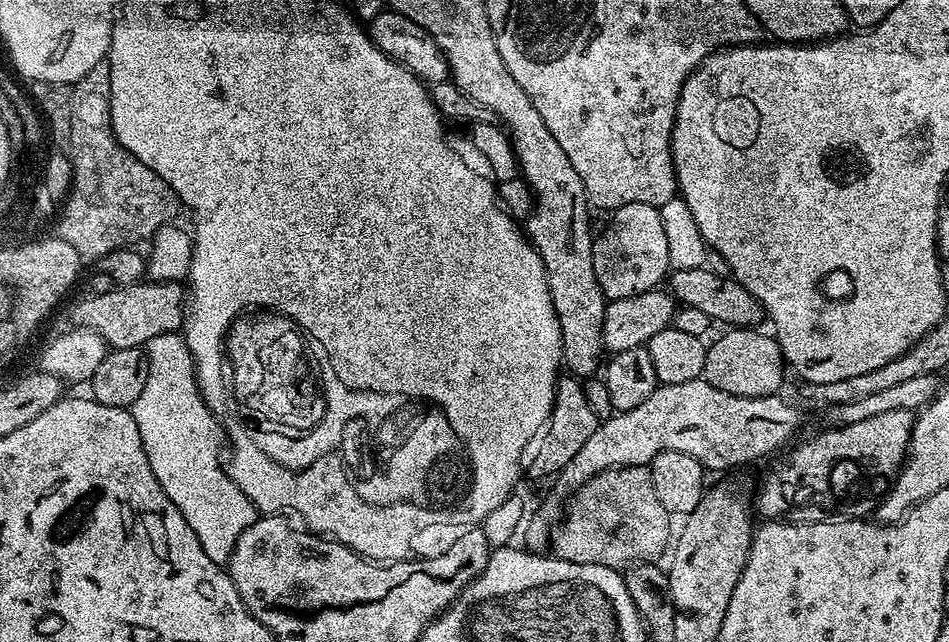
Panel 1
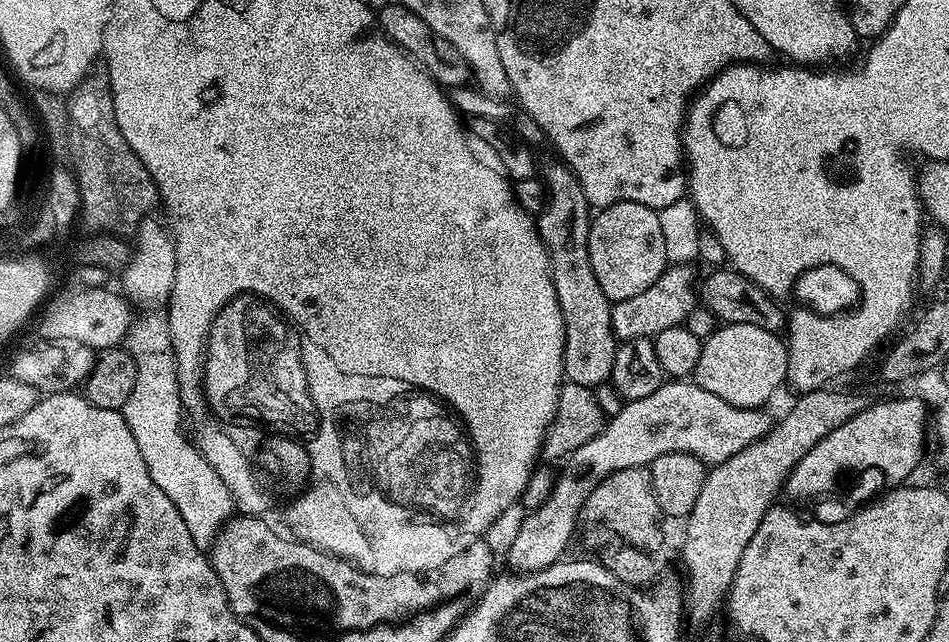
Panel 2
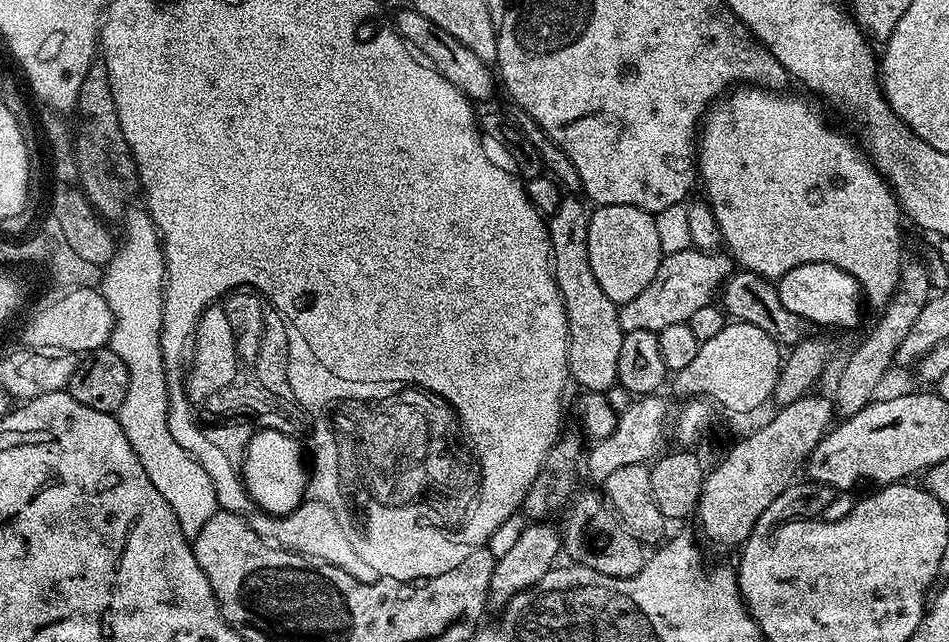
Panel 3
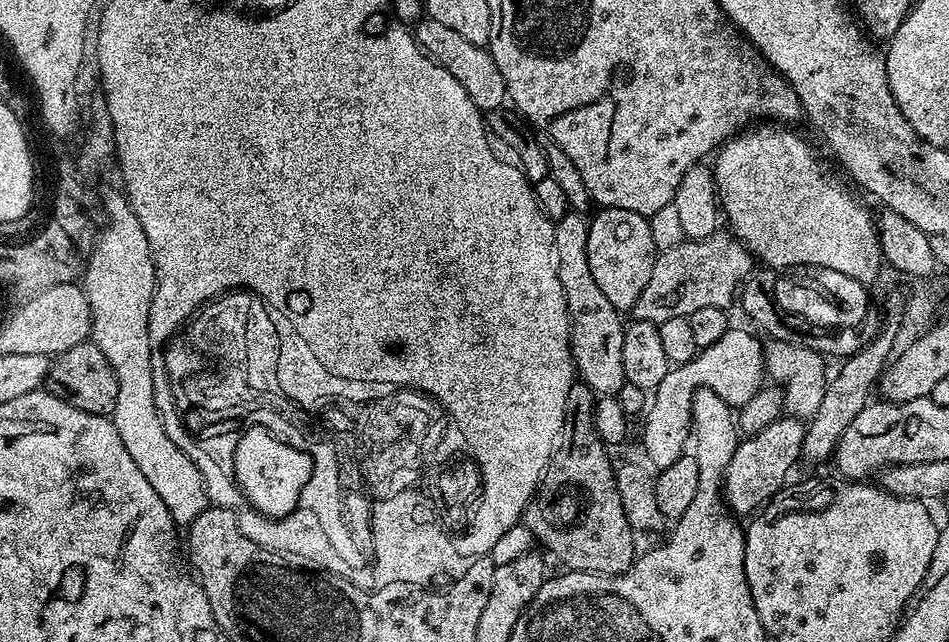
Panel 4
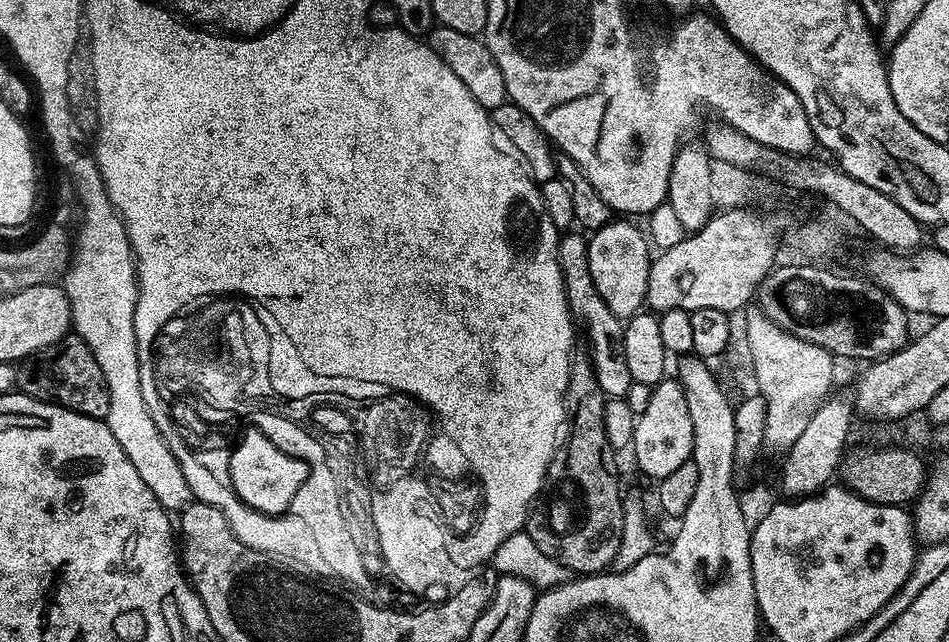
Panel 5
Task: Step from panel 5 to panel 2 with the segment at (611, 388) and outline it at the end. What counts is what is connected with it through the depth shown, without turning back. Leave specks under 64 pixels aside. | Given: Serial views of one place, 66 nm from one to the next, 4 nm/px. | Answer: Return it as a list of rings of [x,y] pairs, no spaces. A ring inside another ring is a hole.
[[[555,162],[548,168],[542,179],[548,190],[548,204],[539,213],[538,227],[540,237],[548,251],[548,261],[552,264],[552,281],[558,298],[558,306],[564,319],[564,379],[567,383],[586,386],[595,390],[598,385],[609,383],[614,370],[614,358],[618,341],[612,329],[613,301],[602,294],[598,278],[594,278],[594,266],[590,266],[588,249],[588,225],[590,223],[590,205],[575,172],[563,162]]]

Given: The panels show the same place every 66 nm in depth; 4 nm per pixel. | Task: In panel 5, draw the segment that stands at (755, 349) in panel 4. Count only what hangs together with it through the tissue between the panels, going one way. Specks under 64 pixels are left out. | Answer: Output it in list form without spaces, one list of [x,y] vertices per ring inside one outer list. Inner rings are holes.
[[[665,378],[653,387],[649,405],[646,406],[643,414],[637,417],[635,434],[630,445],[631,451],[634,450],[634,458],[642,473],[659,482],[667,475],[674,474],[679,467],[684,466],[685,462],[691,459],[693,440],[694,432],[690,423],[689,411],[686,407],[685,392],[678,380]]]

